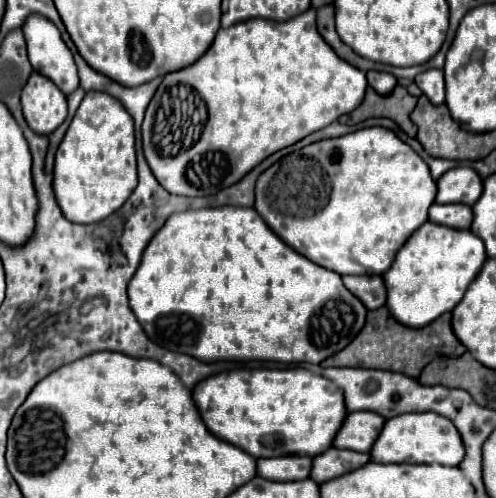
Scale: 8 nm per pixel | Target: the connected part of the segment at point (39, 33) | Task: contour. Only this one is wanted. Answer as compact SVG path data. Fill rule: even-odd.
M31 14L31 18L27 18L27 22L23 24L21 30L27 40L27 52L29 52L29 62L31 62L33 70L37 70L39 74L53 80L63 94L71 94L79 86L79 76L77 76L77 66L75 66L73 54L67 48L67 44L63 42L59 28L55 28L53 22L47 22L47 18L43 18L41 14Z

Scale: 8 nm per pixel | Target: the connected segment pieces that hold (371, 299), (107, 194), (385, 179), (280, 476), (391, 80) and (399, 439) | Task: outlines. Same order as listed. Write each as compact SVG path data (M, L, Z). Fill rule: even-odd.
M343 276L343 284L367 306L367 310L377 310L385 304L385 284L381 276Z
M89 90L77 108L53 170L53 192L63 216L77 224L95 224L125 204L137 186L135 128L123 104L105 92Z
M373 126L373 128L363 128L339 138L329 138L329 140L319 140L313 142L301 150L293 152L293 164L285 164L285 160L275 162L271 168L267 168L259 178L257 178L257 186L255 186L255 210L259 212L259 216L267 222L267 226L271 226L271 230L275 234L279 234L279 238L283 238L283 242L287 242L287 246L291 246L293 250L297 250L299 254L303 254L305 258L309 258L311 262L329 268L337 274L383 274L389 270L391 262L395 260L397 250L405 244L405 240L421 226L427 222L427 210L429 206L435 202L435 194L437 194L437 186L435 180L431 178L431 172L427 170L427 164L423 162L423 158L405 142L401 142L397 138L397 134L389 128L381 128L381 126Z
M279 456L279 458L257 458L257 476L289 482L305 480L311 472L311 458L305 456Z
M367 72L367 80L369 80L369 86L379 92L379 94L389 94L395 84L397 84L397 78L393 74L387 74L387 72Z
M399 414L389 418L371 448L371 462L407 462L407 464L441 464L441 466L457 466L463 456L463 442L451 420L435 414Z

